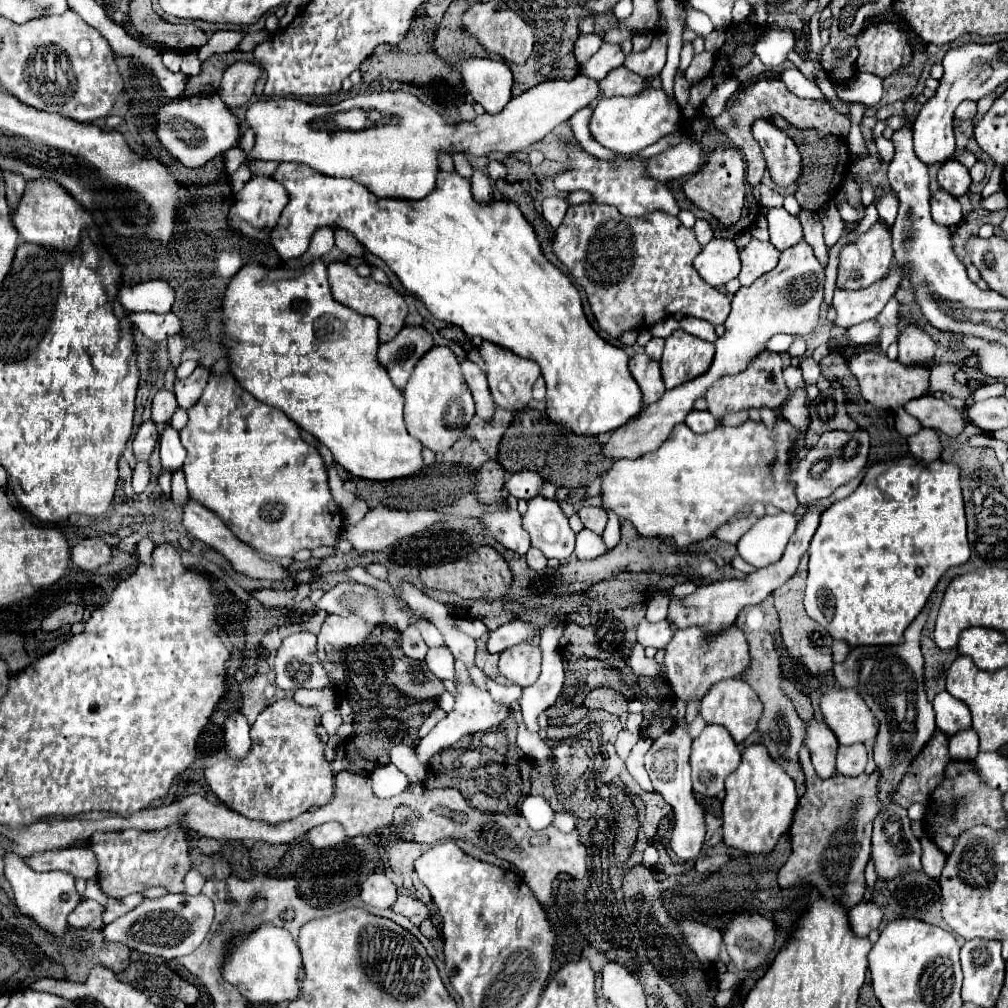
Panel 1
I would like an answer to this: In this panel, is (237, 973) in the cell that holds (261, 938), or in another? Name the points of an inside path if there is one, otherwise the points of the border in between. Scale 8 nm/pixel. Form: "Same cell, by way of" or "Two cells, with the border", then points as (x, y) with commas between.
Same cell, by way of (242, 955)

